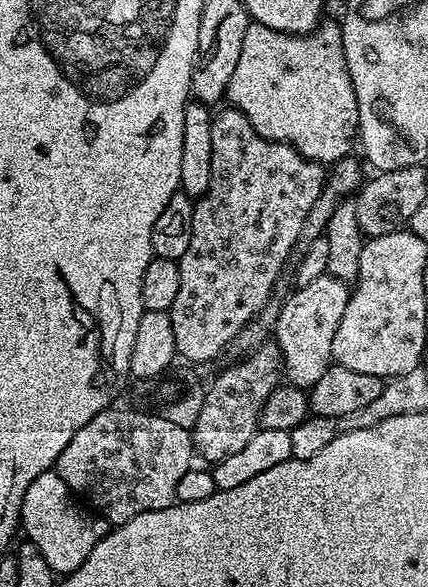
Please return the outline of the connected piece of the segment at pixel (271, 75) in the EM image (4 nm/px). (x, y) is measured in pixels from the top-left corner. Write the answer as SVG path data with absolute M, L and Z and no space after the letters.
M324 20L312 33L278 33L264 25L253 23L245 31L245 39L241 42L241 56L237 58L233 79L229 79L226 100L247 116L253 131L257 131L257 135L261 135L266 141L283 141L286 145L292 145L303 157L308 157L311 161L318 161L324 167L330 167L336 161L340 161L342 157L348 156L352 152L351 144L354 146L359 136L359 112L357 111L357 95L353 91L353 79L349 75L345 63L342 24L338 20Z

